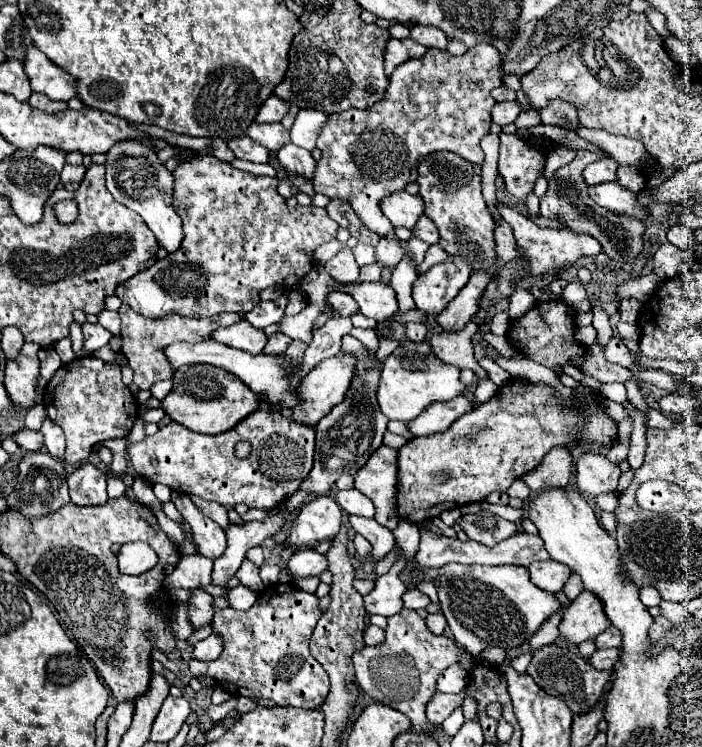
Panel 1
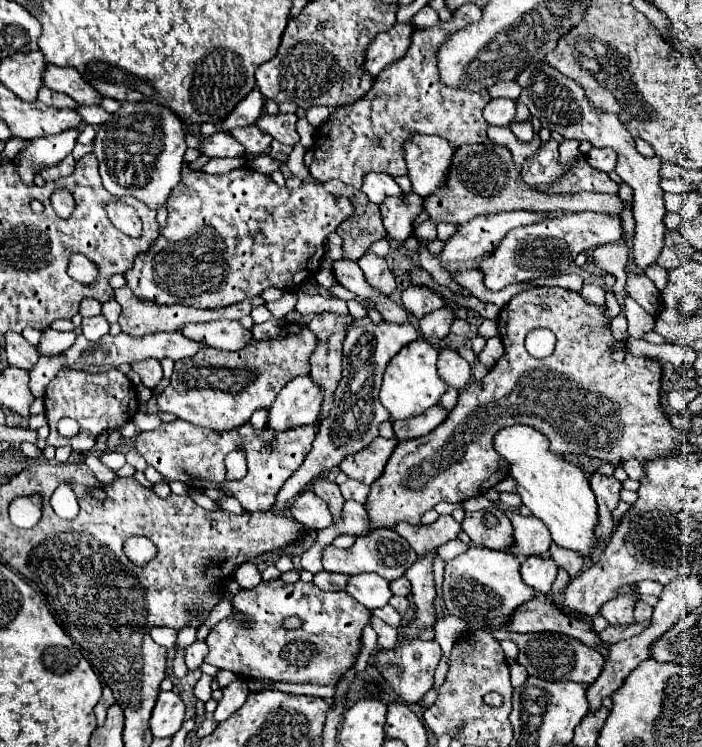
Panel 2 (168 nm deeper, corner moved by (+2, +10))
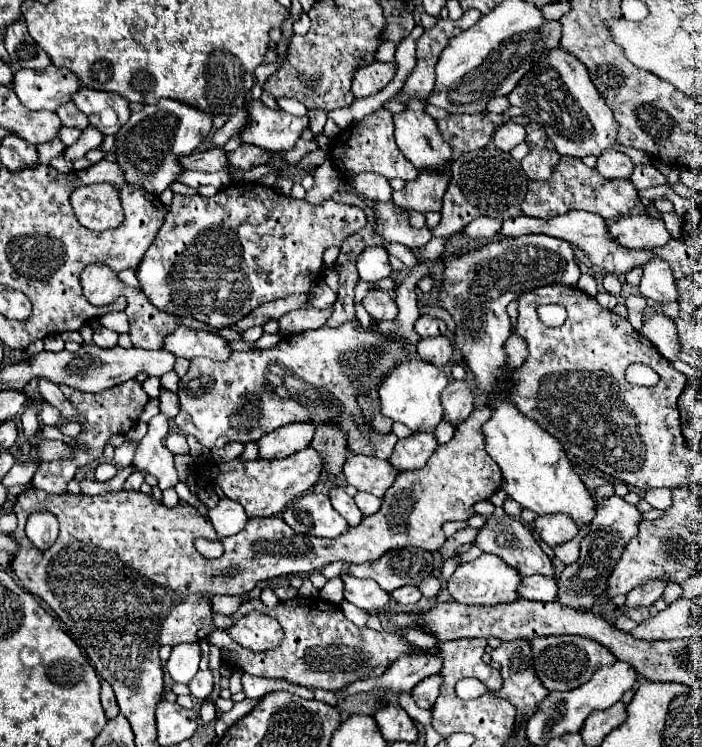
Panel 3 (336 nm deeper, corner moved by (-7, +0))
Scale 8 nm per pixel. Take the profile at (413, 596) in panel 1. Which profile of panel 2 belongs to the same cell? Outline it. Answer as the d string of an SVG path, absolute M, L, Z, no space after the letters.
M402 576L402 578L396 578L390 582L390 590L392 594L398 594L398 596L408 596L410 594L410 582Z

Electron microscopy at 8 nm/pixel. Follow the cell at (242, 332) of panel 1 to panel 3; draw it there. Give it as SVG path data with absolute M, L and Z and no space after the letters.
M179 326L173 334L167 336L167 342L163 344L165 350L173 352L179 358L193 360L197 356L205 356L211 360L225 360L231 356L229 340L225 340L219 334L211 334L205 330L191 330L185 326Z

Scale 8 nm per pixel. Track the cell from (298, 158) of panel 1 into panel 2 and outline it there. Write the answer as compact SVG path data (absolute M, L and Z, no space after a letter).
M262 112L262 116L256 120L256 126L262 128L262 132L268 132L272 138L276 138L282 144L296 144L300 140L298 132L296 132L296 114L268 114Z

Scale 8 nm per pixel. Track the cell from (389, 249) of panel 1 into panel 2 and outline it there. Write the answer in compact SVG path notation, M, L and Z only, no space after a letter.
M406 192L400 198L390 196L390 200L384 200L380 204L380 212L388 236L394 240L406 240L412 234L414 220L424 212L422 204L424 198L414 192Z

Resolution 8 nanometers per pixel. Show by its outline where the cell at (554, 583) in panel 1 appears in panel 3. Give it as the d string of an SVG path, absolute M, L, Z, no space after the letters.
M525 576L519 586L519 596L525 600L551 602L557 598L557 582L549 576Z

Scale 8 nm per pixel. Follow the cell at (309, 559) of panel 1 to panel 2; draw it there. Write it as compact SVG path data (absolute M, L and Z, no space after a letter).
M390 528L372 530L368 534L358 536L354 546L350 546L348 550L338 550L330 544L322 556L324 570L348 574L348 576L358 574L358 572L376 572L376 574L384 576L386 580L396 580L396 578L404 576L404 572L410 568L410 564L414 564L414 560L416 560L416 552L410 548L410 544L406 544L406 540L400 534L396 534Z

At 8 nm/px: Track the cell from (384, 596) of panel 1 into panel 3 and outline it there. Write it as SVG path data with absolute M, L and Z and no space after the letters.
M341 574L341 580L345 582L345 600L347 602L351 602L357 608L363 608L371 614L379 614L387 608L391 596L373 580L347 578L347 574Z

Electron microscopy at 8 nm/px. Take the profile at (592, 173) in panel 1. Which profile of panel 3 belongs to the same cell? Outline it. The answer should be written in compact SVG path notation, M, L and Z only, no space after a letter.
M609 150L607 154L601 154L597 158L595 168L603 178L629 178L633 168L635 168L635 164L631 162L631 158L627 154Z

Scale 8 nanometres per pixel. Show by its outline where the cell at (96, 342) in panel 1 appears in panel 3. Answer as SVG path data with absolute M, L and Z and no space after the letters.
M97 328L93 332L93 344L99 348L115 348L117 346L117 338L119 334L115 334L109 328Z

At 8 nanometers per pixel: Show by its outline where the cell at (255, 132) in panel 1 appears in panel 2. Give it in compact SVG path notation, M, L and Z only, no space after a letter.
M254 124L246 126L246 128L234 128L234 130L230 130L230 134L246 148L248 156L266 154L266 150L270 148L270 142L272 142L272 136L262 132L260 128L254 128Z

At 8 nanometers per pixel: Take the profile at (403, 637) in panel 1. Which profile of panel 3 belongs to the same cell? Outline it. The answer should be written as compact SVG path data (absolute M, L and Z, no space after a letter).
M437 672L437 674L433 674L433 676L429 676L429 678L423 678L415 688L413 688L413 700L415 700L415 704L419 706L419 708L431 708L433 704L435 704L435 700L437 700L437 696L439 696L439 692L441 692L441 686L443 686L443 674L441 672Z

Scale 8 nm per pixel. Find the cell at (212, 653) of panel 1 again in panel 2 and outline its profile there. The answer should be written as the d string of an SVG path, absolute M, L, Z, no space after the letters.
M194 642L190 648L186 648L184 652L184 660L186 660L186 666L190 672L198 670L206 658L206 652L208 652L208 646L206 642Z

